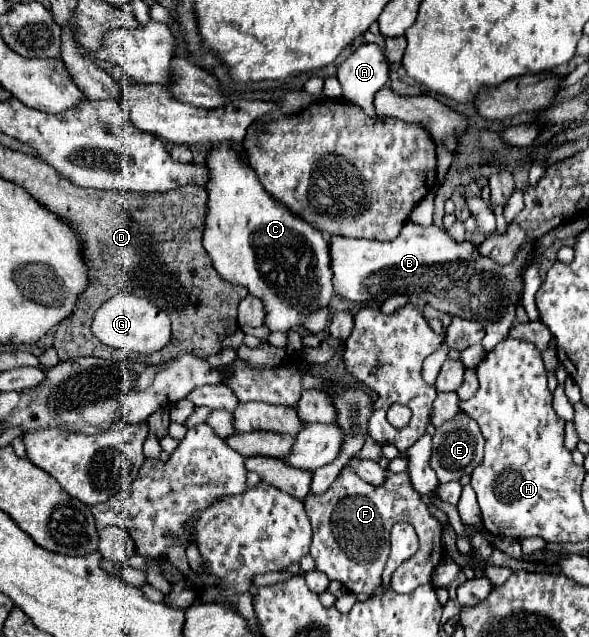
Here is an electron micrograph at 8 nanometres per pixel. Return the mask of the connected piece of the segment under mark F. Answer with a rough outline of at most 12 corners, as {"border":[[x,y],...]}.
{"border":[[343,470],[303,504],[317,570],[373,596],[397,522],[419,536],[407,592],[443,558],[441,524],[405,472]]}

